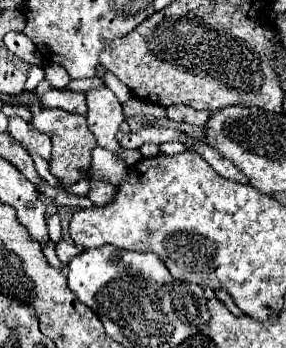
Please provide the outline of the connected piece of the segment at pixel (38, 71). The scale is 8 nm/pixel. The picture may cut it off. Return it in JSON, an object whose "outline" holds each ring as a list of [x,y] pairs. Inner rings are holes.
{"outline":[[[30,65],[30,71],[28,71],[28,81],[26,81],[26,87],[24,89],[36,89],[36,85],[44,79],[44,69],[38,67],[38,65]]]}

